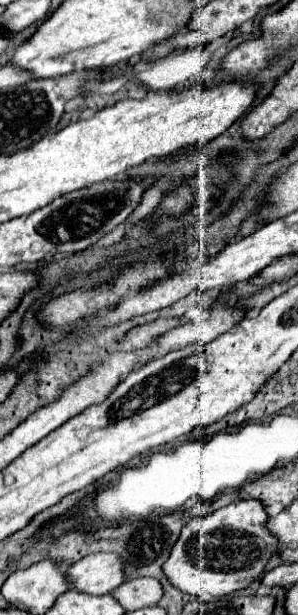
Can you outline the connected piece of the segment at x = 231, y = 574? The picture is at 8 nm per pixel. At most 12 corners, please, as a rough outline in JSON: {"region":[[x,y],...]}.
{"region":[[260,500],[188,520],[164,562],[176,588],[222,598],[278,554]]}

